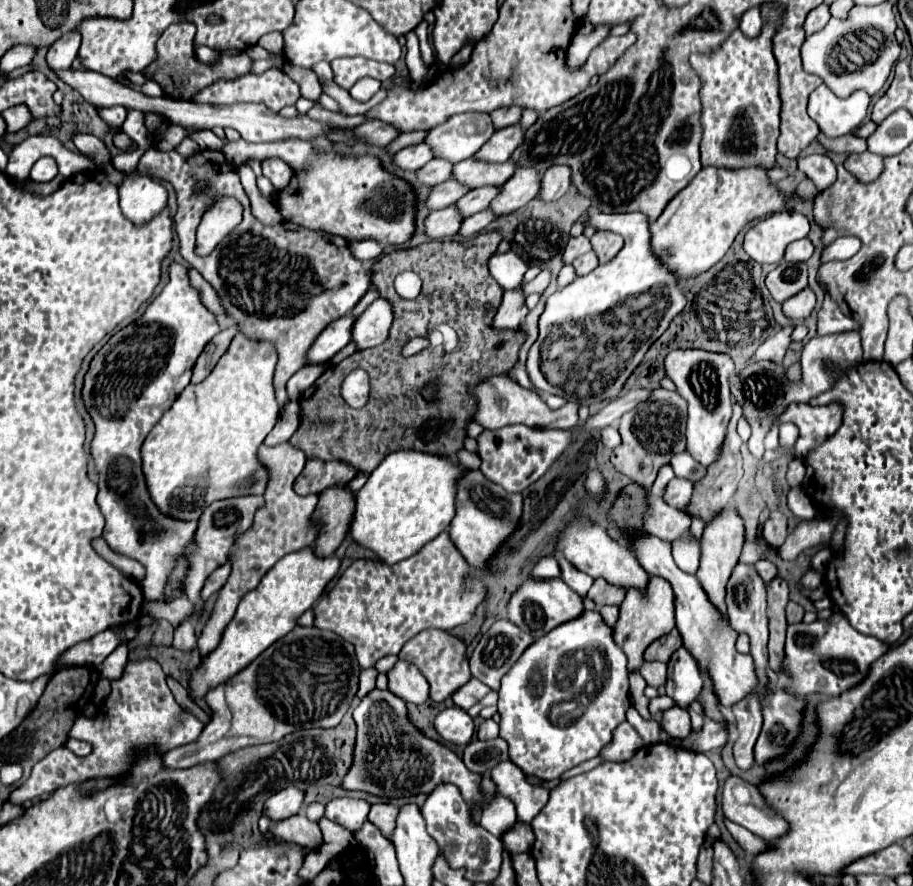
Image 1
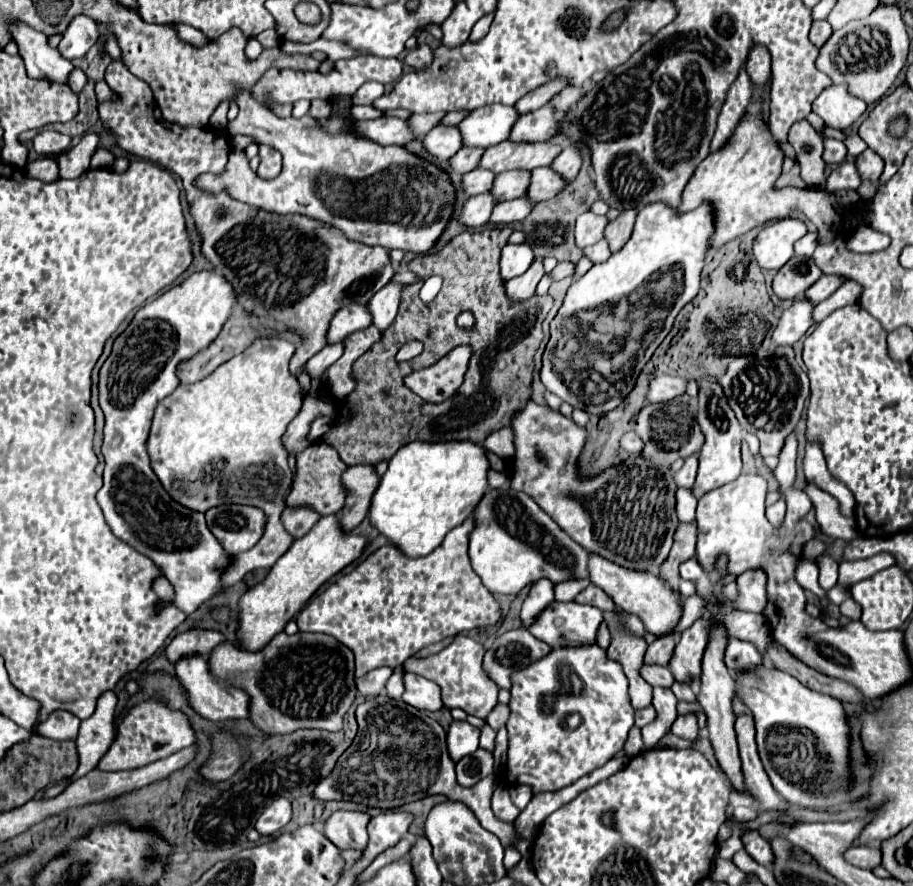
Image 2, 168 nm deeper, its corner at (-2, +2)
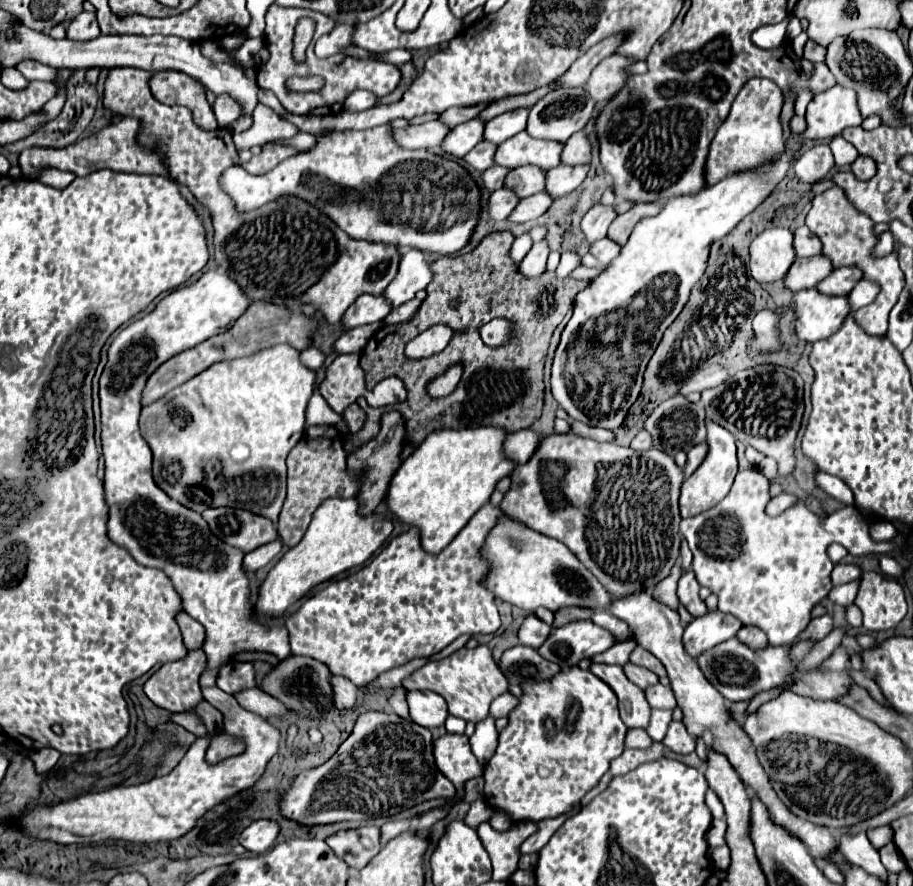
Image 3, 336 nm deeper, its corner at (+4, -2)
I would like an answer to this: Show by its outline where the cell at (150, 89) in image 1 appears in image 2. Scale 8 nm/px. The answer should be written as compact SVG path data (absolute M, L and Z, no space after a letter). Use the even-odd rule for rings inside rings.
M75 68L75 72L67 78L67 84L71 86L71 90L73 90L75 94L79 94L79 90L83 88L85 82L87 82L87 80L85 80L85 74L83 74L83 70L79 70L79 68Z

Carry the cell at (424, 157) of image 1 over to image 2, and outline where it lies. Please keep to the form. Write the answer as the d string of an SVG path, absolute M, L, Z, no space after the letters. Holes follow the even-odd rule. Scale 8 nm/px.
M437 126L423 138L423 144L435 158L449 160L463 148L463 136L457 126Z

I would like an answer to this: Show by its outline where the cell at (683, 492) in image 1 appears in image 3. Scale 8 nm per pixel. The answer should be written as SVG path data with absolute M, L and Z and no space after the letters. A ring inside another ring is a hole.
M703 442L703 444L697 444L697 446L693 446L693 448L689 450L689 454L687 454L687 464L685 464L685 468L683 468L683 476L685 476L685 478L689 478L689 476L697 470L697 466L703 462L705 454L707 454L707 444L705 444L705 442Z

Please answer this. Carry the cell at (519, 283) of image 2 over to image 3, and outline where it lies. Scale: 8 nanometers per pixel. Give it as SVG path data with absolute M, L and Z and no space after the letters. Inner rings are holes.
M537 242L529 254L523 258L519 270L525 278L537 278L539 274L545 272L545 262L547 262L547 254L549 254L549 248L545 242Z

